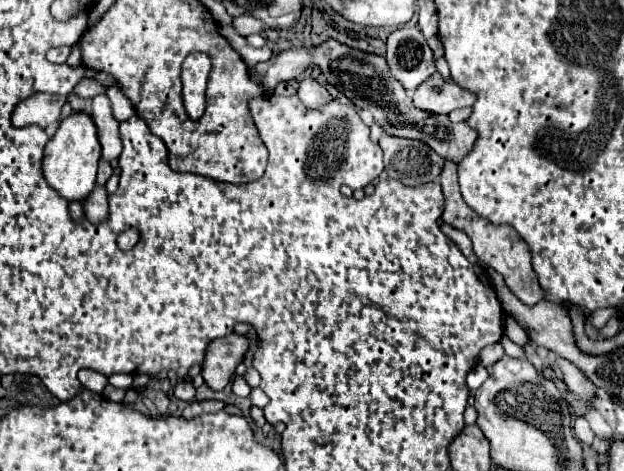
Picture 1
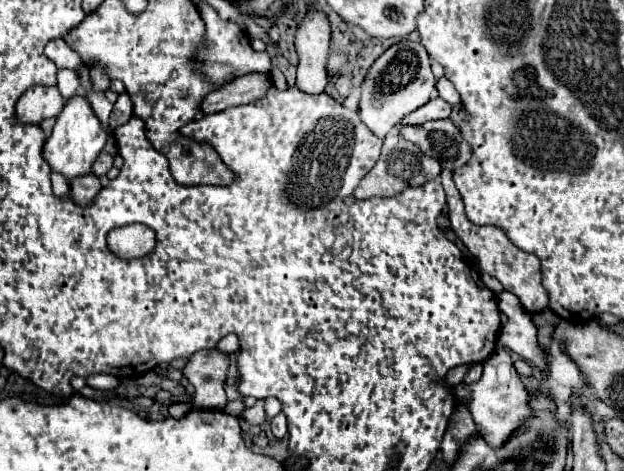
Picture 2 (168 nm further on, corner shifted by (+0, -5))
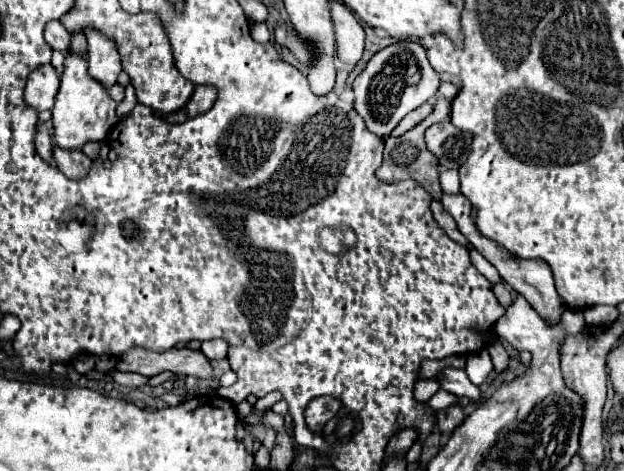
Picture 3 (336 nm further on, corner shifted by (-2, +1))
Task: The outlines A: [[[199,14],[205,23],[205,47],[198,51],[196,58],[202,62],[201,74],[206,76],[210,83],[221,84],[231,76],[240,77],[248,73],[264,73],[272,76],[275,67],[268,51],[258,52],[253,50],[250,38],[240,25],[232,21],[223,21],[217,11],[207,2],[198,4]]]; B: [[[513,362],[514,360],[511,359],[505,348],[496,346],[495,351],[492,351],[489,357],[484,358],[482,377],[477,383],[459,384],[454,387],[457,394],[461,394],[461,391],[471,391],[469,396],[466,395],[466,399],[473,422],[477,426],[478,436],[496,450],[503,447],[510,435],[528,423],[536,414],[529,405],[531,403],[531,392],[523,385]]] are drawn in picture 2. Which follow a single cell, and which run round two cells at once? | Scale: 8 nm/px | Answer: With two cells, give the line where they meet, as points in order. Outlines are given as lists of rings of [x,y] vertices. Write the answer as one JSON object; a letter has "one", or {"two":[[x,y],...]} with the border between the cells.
{"A":"one","B":"one"}

